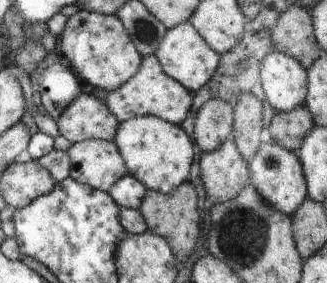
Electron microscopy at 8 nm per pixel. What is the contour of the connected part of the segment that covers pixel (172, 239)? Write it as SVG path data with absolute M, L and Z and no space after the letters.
M186 180L170 195L147 189L139 210L150 233L166 239L178 261L178 266L181 266L181 263L184 263L192 254L199 235L198 219L200 217L198 216L198 197L194 185Z

